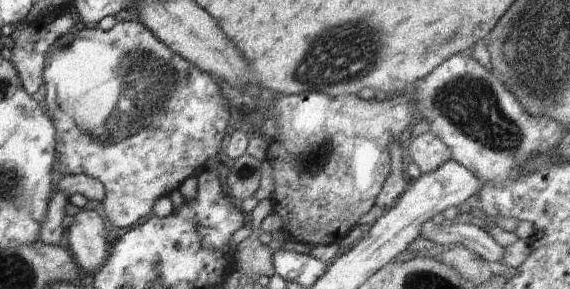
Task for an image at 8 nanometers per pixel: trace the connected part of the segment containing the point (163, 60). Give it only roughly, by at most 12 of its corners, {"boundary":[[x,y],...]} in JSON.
{"boundary":[[142,22],[44,61],[56,173],[134,227],[228,130],[218,80]]}

